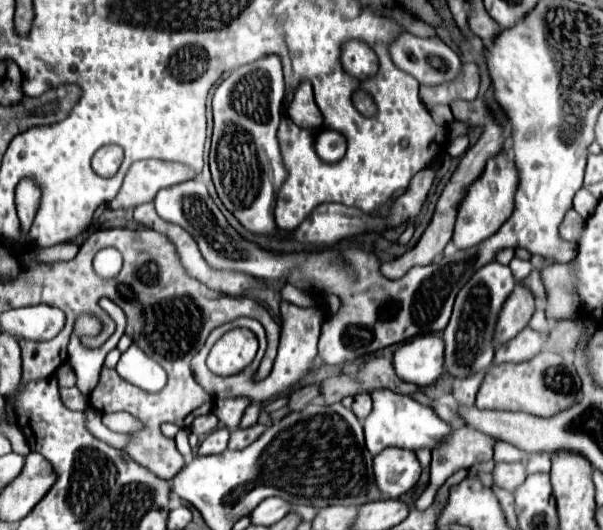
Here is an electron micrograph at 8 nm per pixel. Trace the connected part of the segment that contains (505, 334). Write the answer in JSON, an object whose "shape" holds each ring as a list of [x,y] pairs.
{"shape":[[[517,285],[511,291],[509,299],[505,301],[505,305],[497,317],[497,325],[495,325],[495,333],[493,333],[493,345],[499,347],[503,343],[507,343],[509,339],[513,339],[521,329],[525,329],[533,311],[535,311],[533,295],[523,285]]]}

